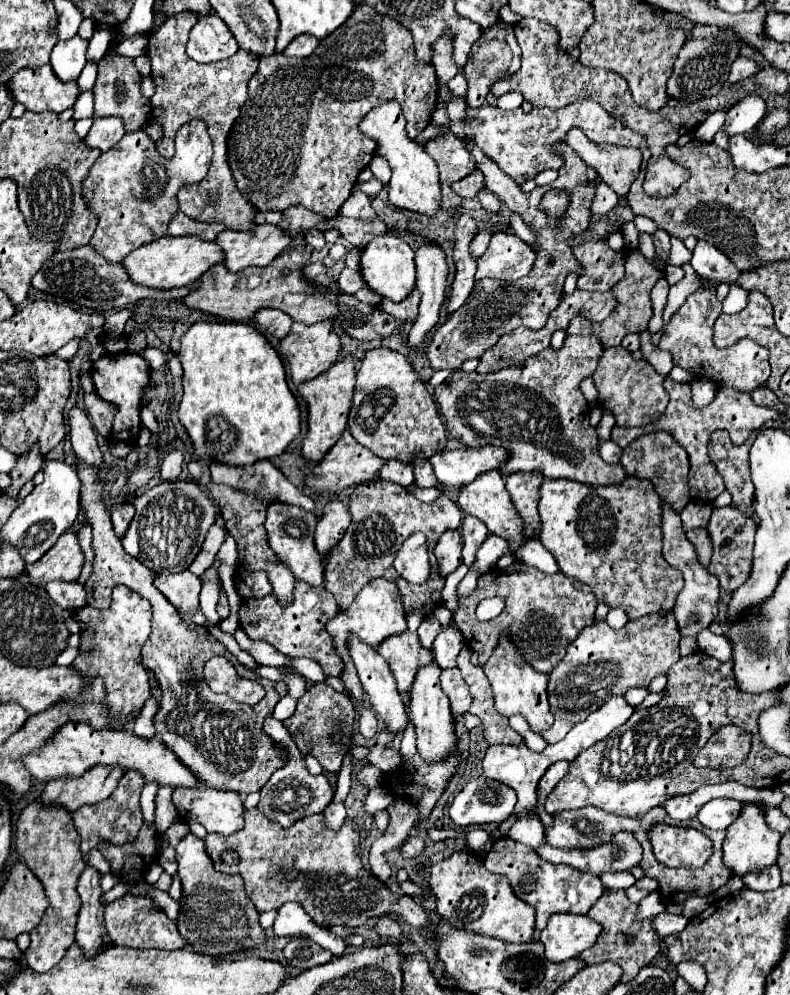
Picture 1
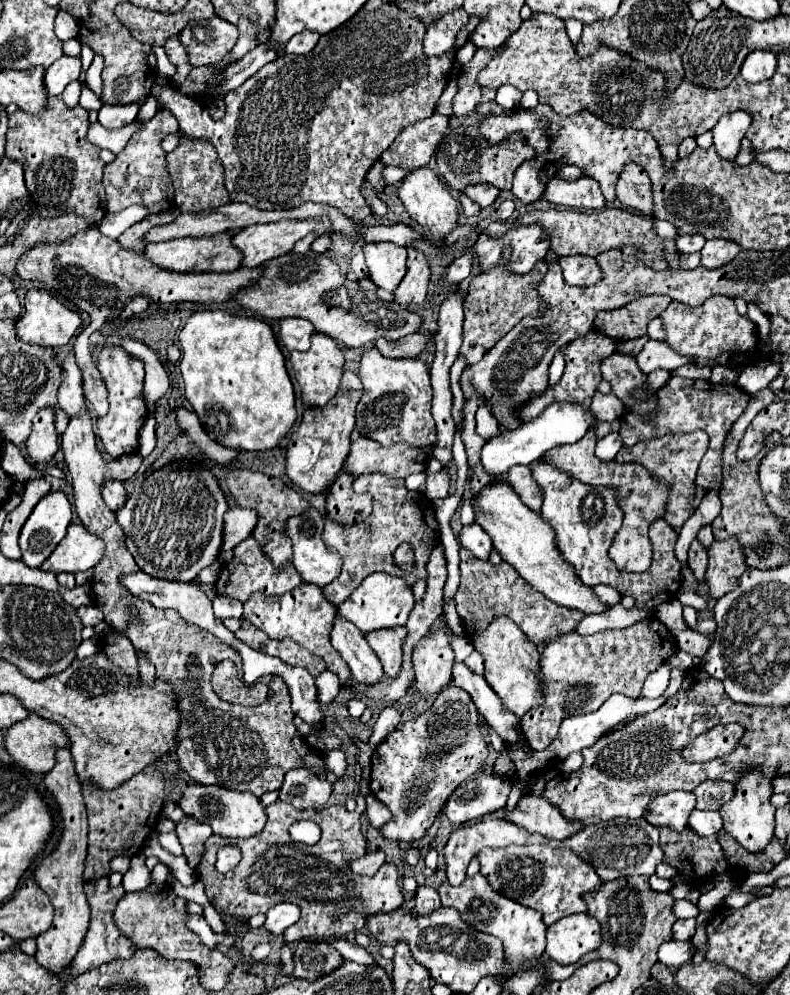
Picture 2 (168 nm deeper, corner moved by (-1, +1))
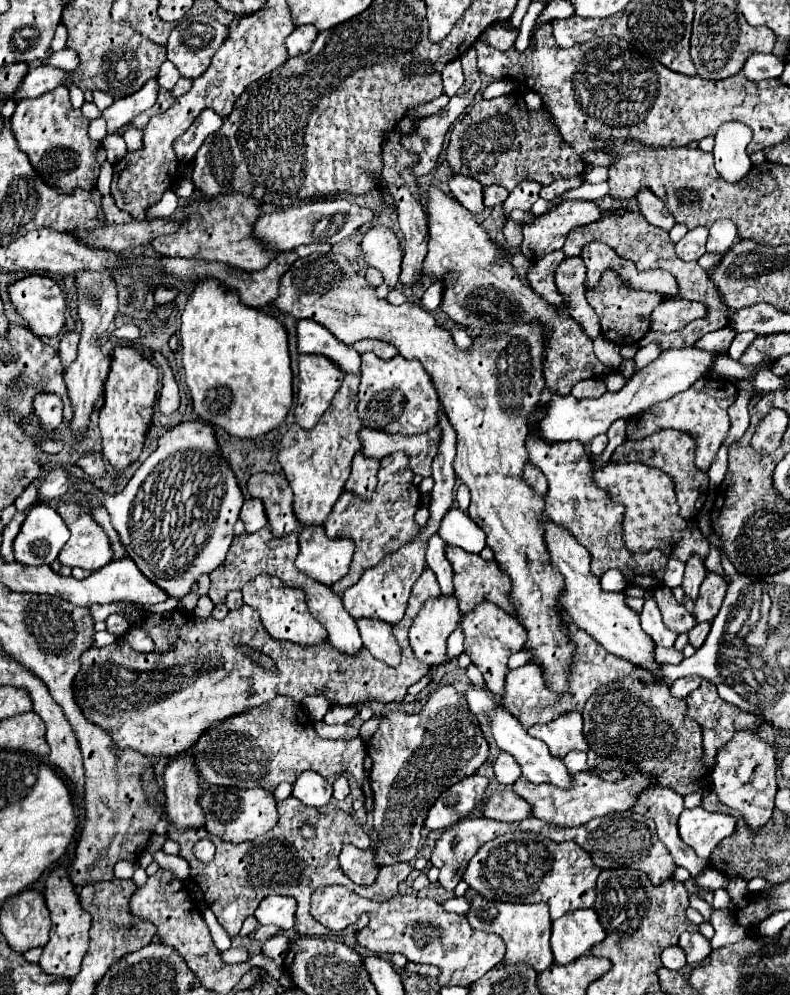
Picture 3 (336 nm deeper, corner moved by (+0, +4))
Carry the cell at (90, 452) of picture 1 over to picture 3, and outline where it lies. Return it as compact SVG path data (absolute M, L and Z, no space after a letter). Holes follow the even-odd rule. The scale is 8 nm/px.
M74 331L74 333L66 333L66 335L62 337L62 341L60 341L58 355L60 355L60 359L62 359L62 367L64 367L64 369L68 369L70 363L76 359L78 339L80 339L80 335Z

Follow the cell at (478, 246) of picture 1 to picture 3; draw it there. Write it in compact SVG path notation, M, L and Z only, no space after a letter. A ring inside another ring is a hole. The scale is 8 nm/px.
M442 281L432 283L432 285L424 291L422 303L424 303L424 307L426 307L428 311L434 311L434 309L440 307L440 303L442 303L442 291L444 291L444 283L442 283Z

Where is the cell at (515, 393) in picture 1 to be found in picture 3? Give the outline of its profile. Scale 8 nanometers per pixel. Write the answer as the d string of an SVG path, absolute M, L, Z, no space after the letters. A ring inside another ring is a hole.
M592 459L592 477L594 483L604 489L614 503L624 505L622 521L622 541L630 553L646 553L654 547L660 547L666 557L676 557L686 561L692 553L698 553L702 559L708 555L708 543L696 521L684 521L678 515L678 503L674 493L674 481L670 475L644 465L644 463L612 463L596 467Z

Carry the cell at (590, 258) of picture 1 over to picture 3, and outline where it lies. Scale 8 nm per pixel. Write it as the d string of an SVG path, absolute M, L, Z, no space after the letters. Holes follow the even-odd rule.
M582 257L564 259L556 269L556 287L560 293L566 295L572 309L570 313L584 327L584 333L590 339L596 339L600 335L600 321L586 300L584 285L582 285L584 277L586 277L586 265Z

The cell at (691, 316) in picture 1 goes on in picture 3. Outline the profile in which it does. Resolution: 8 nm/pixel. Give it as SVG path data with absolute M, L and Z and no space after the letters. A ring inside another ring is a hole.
M666 299L652 313L652 331L672 333L686 327L686 323L704 317L706 305L686 299Z

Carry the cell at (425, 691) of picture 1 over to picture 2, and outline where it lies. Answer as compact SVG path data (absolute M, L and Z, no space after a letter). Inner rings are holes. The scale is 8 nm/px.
M443 624L437 630L431 630L429 636L419 640L413 648L413 666L415 666L415 688L421 696L437 694L451 680L451 630Z

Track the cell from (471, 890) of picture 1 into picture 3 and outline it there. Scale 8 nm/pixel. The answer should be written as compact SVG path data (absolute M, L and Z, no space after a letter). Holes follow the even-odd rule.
M474 889L466 891L466 901L470 903L470 911L466 915L472 929L496 933L506 943L506 955L502 959L502 965L516 965L516 963L528 963L536 973L542 973L554 963L552 951L550 951L550 929L552 919L546 909L546 905L522 905L522 903L502 903L502 901L488 901L482 895L478 895Z

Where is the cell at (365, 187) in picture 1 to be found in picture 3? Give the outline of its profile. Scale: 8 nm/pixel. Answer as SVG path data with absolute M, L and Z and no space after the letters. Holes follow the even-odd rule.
M468 49L468 51L460 57L460 61L462 61L462 69L464 69L464 85L458 89L458 93L456 93L454 97L450 97L450 103L448 103L440 113L430 115L430 117L422 117L422 119L418 121L418 129L414 129L414 133L412 133L410 137L400 139L400 143L402 143L402 147L404 147L406 151L418 155L418 163L412 167L412 173L414 173L416 177L422 177L422 175L426 175L426 173L430 173L430 171L434 169L436 159L438 159L440 149L442 149L442 143L444 143L446 131L448 131L450 125L466 111L466 107L472 105L476 93L480 91L480 73L476 71L476 49Z

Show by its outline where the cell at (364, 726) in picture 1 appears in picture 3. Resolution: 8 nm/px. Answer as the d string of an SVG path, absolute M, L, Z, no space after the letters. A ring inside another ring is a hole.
M258 575L254 581L250 581L242 589L242 595L244 595L244 603L260 613L262 625L266 627L270 637L288 639L298 645L322 645L328 641L328 633L326 633L324 625L318 623L310 615L310 609L306 603L308 599L302 589L286 587L282 581L278 581L276 577L270 577L270 575Z

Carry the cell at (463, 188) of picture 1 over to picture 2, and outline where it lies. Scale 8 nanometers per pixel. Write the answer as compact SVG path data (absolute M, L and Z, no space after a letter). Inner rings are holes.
M477 184L477 186L469 186L465 188L465 194L475 200L479 206L487 208L495 202L495 198L499 196L499 190L495 186L489 186L489 184Z

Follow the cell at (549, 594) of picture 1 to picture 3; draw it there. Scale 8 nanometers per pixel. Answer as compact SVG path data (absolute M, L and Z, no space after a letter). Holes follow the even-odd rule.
M446 547L446 557L452 563L454 569L454 589L456 589L456 599L458 599L458 609L462 615L468 615L470 609L474 609L476 605L490 601L494 605L498 605L500 609L504 609L506 613L516 617L516 607L510 601L510 589L512 589L512 581L508 577L508 573L492 559L492 561L484 561L480 555L468 553L460 547Z

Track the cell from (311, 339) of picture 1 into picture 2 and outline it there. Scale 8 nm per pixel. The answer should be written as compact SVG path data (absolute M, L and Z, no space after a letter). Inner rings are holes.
M313 334L311 338L311 348L309 352L291 352L291 366L295 372L295 378L301 386L303 392L303 404L305 408L323 408L335 394L341 384L341 374L343 374L343 350L341 346L331 340L327 334Z

